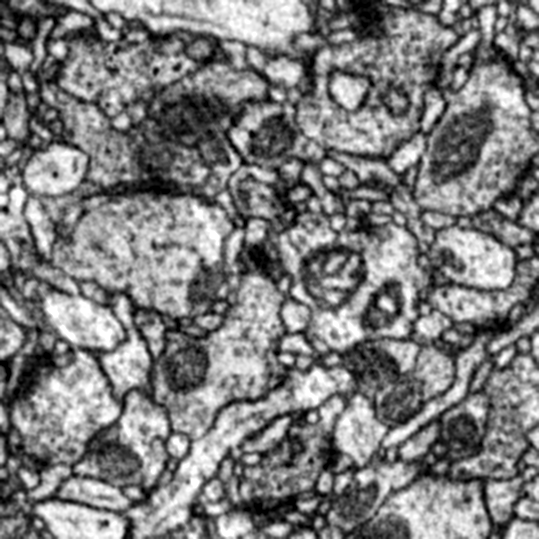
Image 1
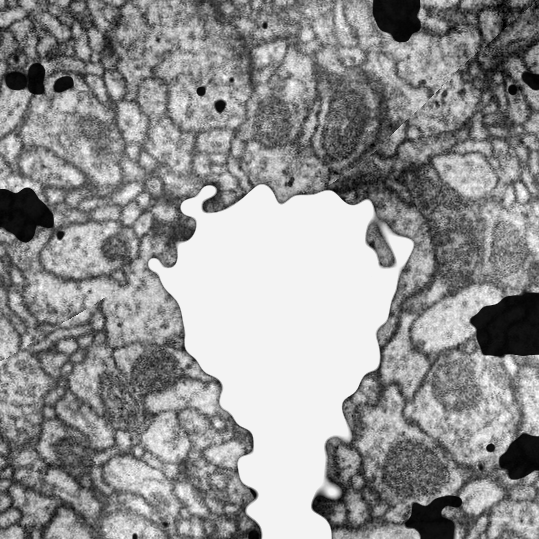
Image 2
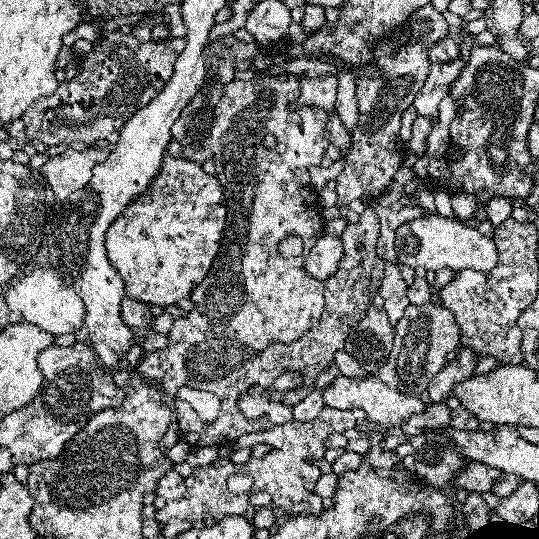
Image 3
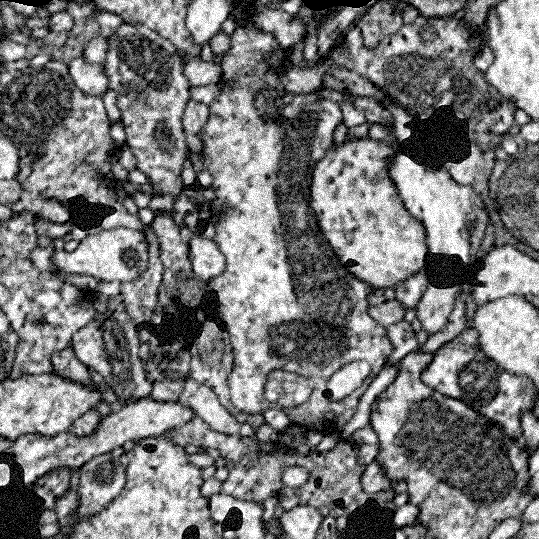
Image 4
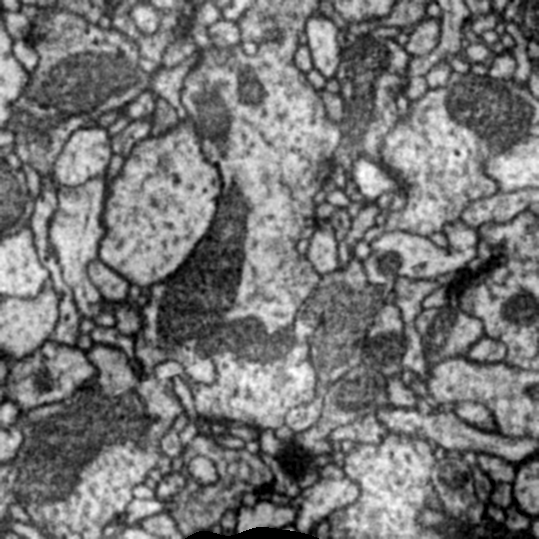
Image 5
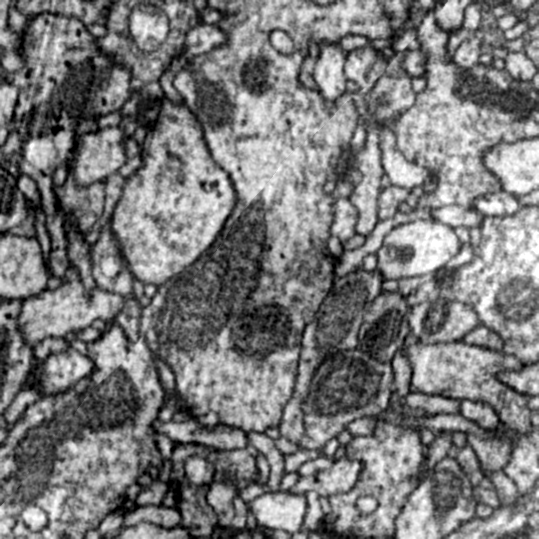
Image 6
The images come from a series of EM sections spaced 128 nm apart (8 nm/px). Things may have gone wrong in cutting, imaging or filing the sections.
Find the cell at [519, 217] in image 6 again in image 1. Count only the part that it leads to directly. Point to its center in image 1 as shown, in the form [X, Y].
[489, 310]

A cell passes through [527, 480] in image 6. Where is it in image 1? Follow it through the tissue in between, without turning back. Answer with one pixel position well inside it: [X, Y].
[519, 538]

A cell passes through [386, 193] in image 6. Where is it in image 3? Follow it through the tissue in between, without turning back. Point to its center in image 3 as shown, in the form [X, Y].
[348, 295]

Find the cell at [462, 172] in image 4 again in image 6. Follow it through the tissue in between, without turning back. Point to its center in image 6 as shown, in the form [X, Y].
[101, 153]

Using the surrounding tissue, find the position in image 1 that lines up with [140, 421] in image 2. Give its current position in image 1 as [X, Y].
[385, 412]

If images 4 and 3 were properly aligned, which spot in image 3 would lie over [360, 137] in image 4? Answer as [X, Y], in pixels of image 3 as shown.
[181, 149]

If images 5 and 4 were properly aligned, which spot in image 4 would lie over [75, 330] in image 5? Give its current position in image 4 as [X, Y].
[449, 326]

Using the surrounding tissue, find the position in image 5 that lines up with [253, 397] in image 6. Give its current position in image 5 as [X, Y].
[259, 402]

